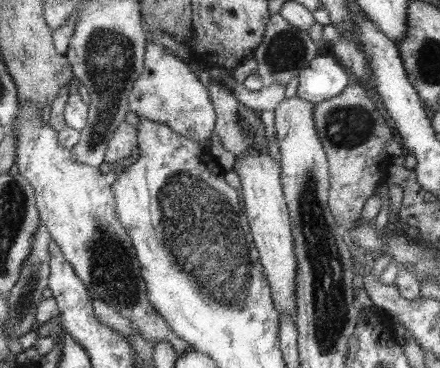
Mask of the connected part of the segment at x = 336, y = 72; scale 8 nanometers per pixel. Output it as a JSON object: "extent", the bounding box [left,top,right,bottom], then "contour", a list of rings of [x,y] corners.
{"extent":[297,54,352,103],"contour":[[[319,54],[298,74],[297,97],[314,103],[339,96],[352,81],[351,74],[335,57]]]}

